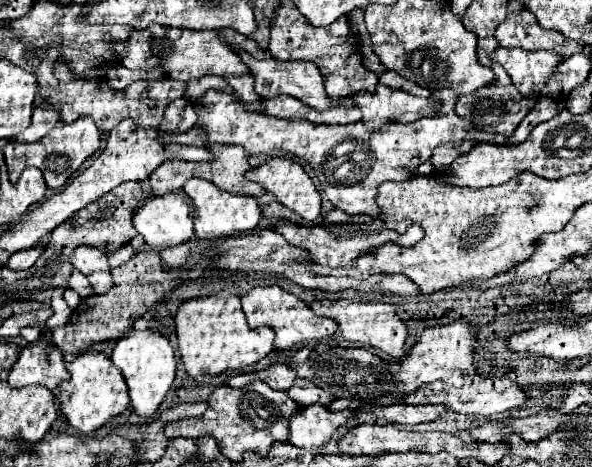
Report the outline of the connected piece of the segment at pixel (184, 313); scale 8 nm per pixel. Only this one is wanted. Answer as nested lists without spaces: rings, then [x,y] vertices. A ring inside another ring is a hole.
[[[229,292],[195,298],[181,304],[175,314],[175,326],[181,360],[187,374],[197,384],[209,384],[213,376],[225,370],[241,370],[243,366],[255,364],[273,350],[275,332],[267,326],[251,330],[241,310],[239,296]]]

